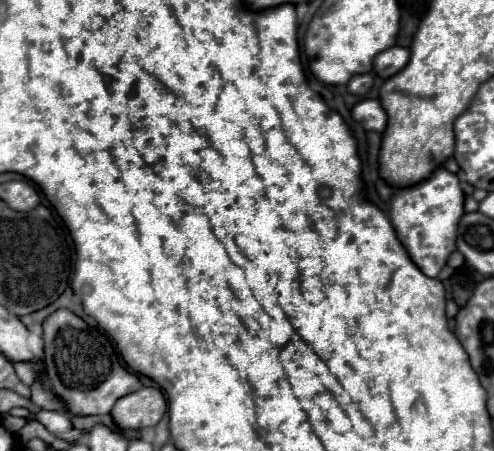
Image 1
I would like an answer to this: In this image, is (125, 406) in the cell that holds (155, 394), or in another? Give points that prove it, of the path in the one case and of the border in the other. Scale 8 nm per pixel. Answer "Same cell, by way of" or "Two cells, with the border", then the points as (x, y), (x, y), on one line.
Same cell, by way of (140, 405)

